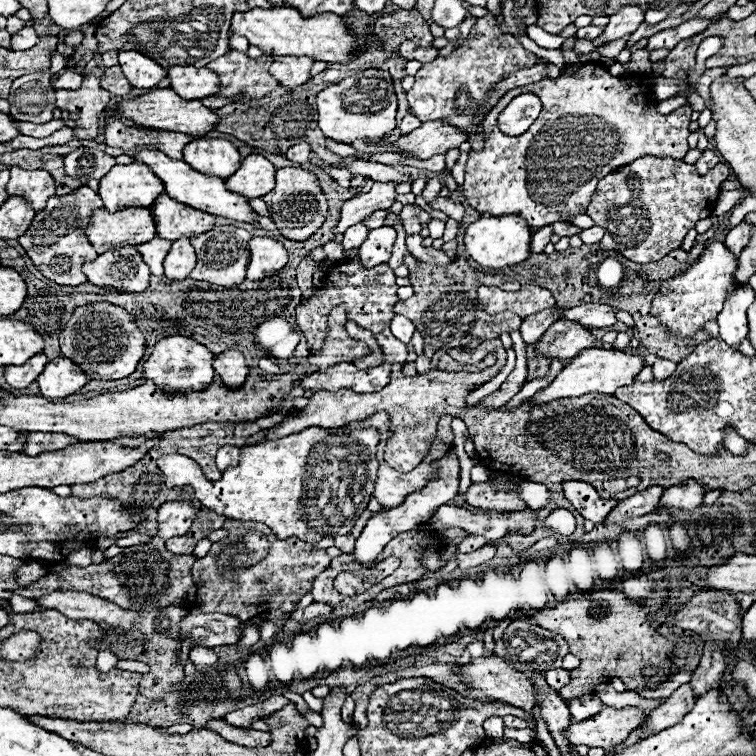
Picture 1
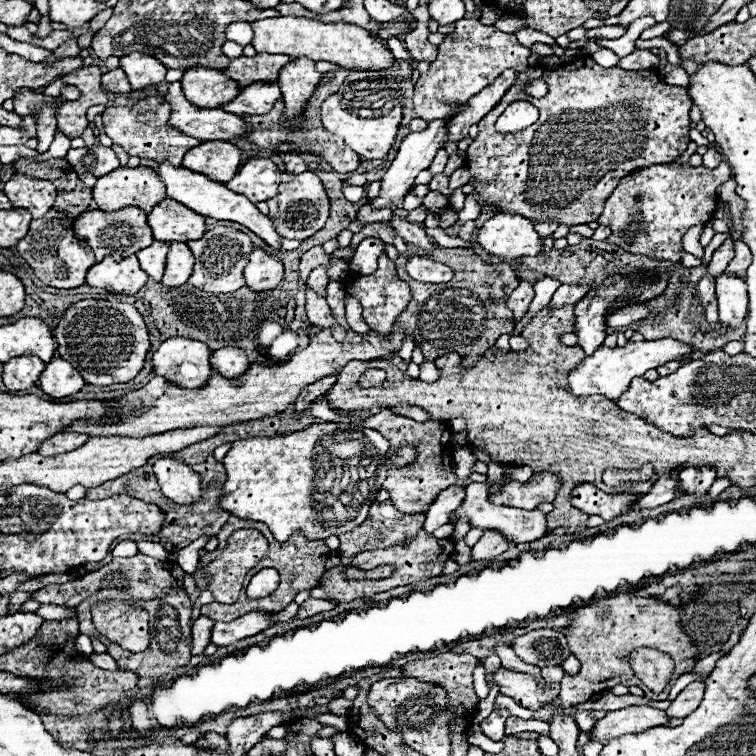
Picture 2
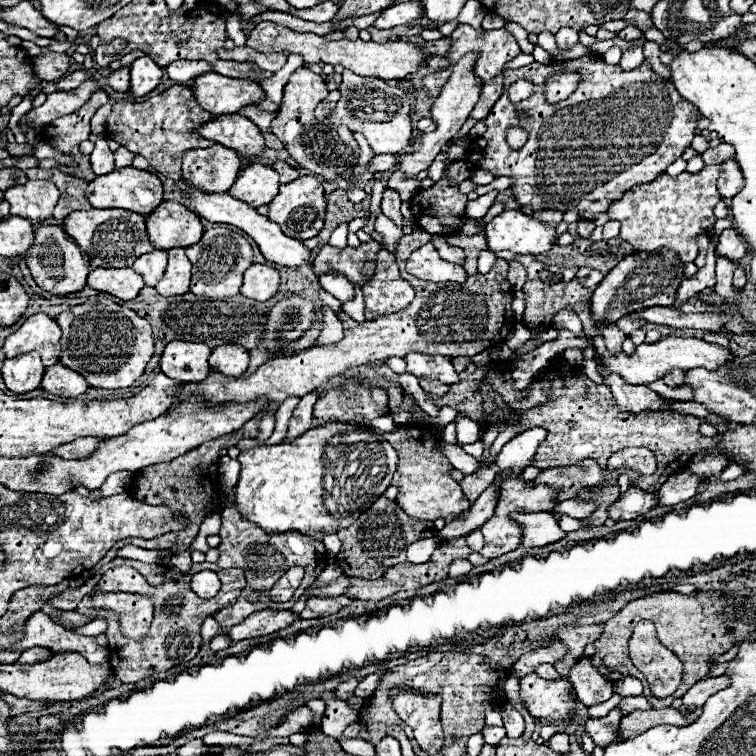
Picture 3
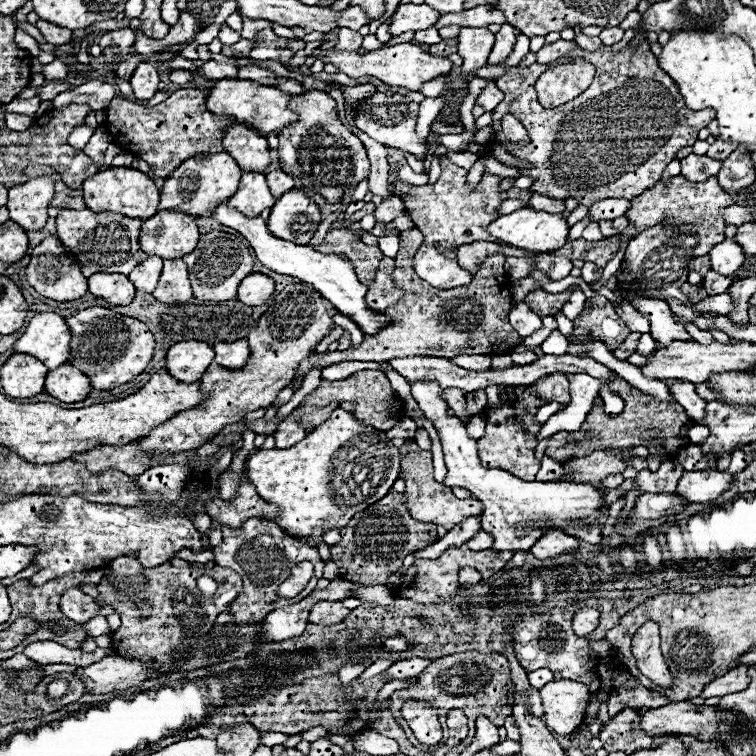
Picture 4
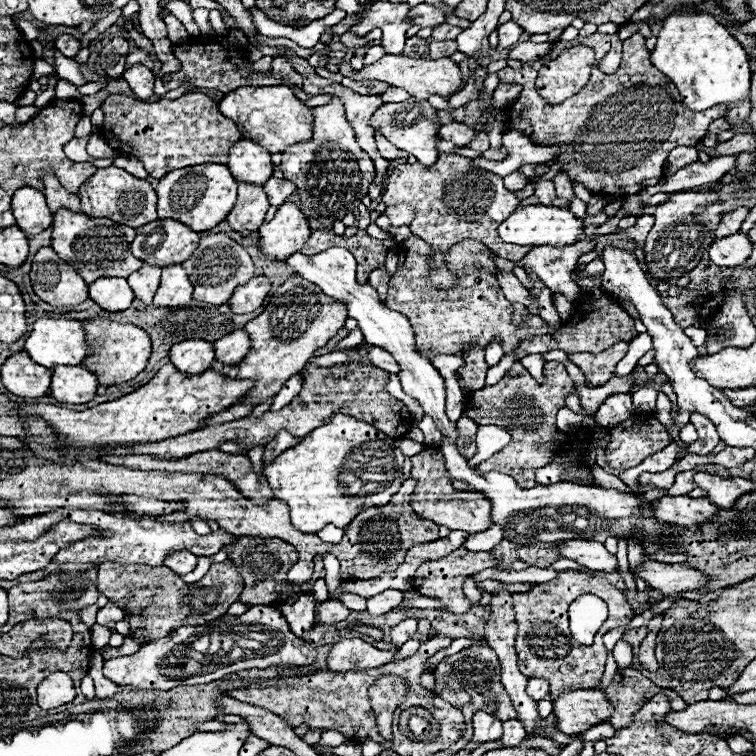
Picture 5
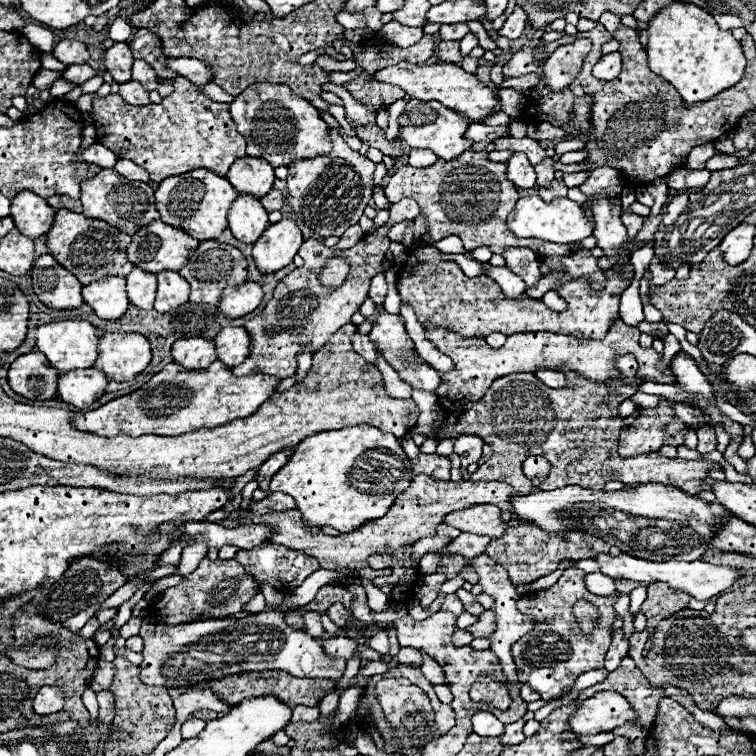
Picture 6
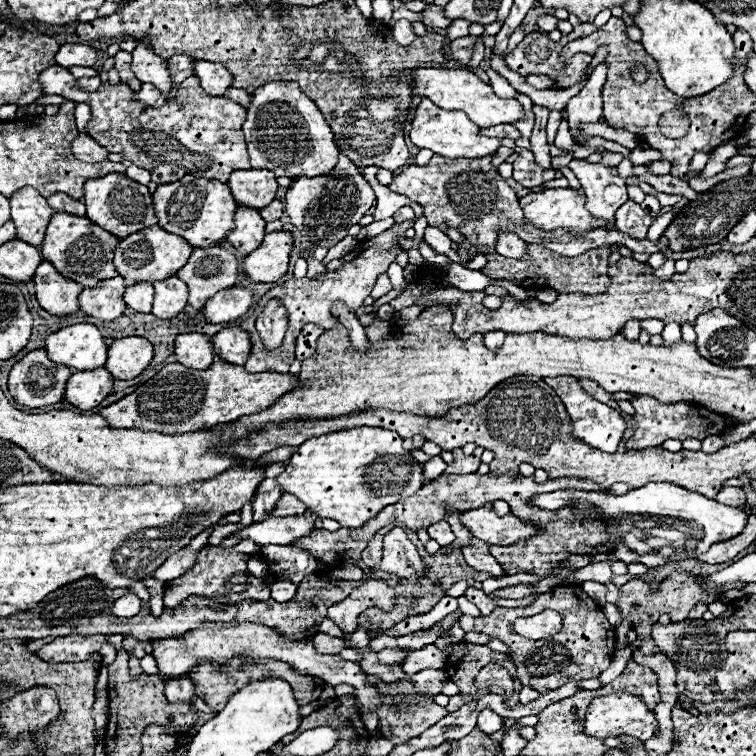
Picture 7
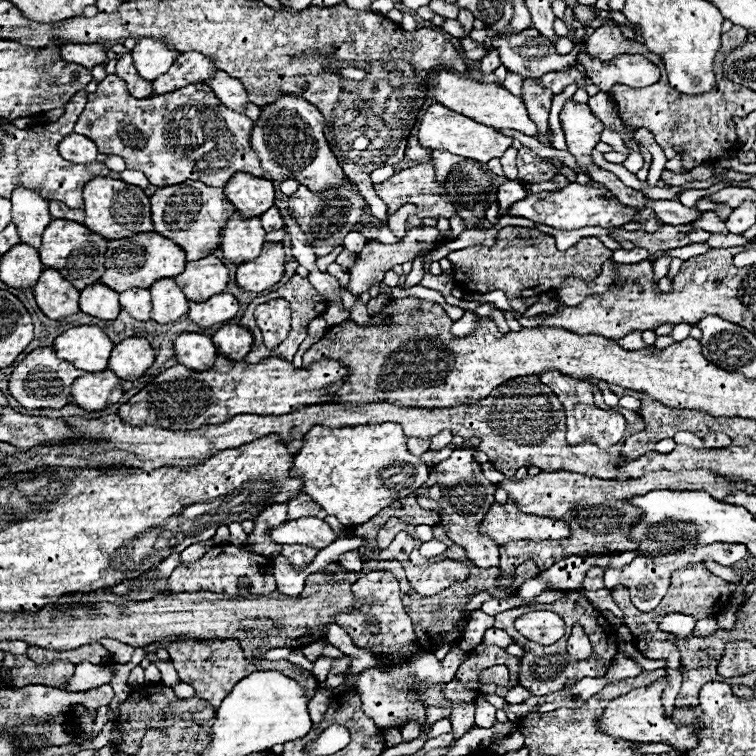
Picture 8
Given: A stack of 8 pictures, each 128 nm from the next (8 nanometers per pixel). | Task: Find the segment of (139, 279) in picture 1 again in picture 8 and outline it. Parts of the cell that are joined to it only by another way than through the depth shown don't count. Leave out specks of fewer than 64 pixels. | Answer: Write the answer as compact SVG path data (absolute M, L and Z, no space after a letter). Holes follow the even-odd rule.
M92 284L80 292L80 310L100 320L112 320L120 314L122 308L118 302L118 292L104 284Z

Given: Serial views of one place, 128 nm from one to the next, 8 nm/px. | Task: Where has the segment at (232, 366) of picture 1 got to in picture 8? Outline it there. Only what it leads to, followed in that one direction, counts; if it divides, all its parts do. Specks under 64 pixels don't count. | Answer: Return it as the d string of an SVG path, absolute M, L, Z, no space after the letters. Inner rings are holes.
M230 324L222 326L212 336L212 342L220 350L220 354L226 356L228 360L244 360L252 348L252 334L248 328L240 324Z

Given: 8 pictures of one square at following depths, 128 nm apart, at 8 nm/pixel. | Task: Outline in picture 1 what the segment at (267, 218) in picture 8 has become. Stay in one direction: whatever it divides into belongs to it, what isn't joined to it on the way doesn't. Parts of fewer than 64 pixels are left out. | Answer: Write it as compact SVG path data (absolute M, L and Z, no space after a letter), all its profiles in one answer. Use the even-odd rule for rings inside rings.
M300 142L300 144L292 146L284 156L286 156L288 160L292 160L292 162L304 164L304 162L310 160L310 144L308 144L308 142Z

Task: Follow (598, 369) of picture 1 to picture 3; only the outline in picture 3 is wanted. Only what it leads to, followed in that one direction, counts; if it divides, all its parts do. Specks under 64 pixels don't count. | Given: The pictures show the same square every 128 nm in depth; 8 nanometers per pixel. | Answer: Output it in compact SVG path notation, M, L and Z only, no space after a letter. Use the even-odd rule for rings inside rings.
M602 336L596 338L594 344L596 344L596 350L600 354L600 360L604 362L604 370L606 372L616 372L626 382L634 382L634 384L650 384L654 380L662 380L668 372L674 372L674 370L682 370L682 372L688 372L688 370L694 370L694 368L716 370L716 368L724 366L726 362L730 362L734 358L734 352L730 348L722 348L718 344L708 344L700 338L668 336L668 338L662 338L660 342L654 342L654 344L636 346L636 352L632 356L626 356L624 352L610 354L606 350L606 346L602 344Z

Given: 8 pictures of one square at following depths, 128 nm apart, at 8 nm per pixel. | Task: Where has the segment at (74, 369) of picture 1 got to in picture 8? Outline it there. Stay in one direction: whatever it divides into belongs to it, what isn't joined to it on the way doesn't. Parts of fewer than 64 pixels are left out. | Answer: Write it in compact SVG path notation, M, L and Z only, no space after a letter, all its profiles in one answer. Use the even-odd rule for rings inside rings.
M112 370L98 374L86 372L72 386L74 404L88 412L98 412L110 404L116 404L122 394L122 380Z

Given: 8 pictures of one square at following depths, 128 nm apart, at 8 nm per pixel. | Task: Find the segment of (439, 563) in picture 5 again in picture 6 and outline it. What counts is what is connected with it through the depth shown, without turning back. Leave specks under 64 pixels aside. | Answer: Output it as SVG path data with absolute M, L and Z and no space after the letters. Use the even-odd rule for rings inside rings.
M442 556L442 562L440 562L438 572L446 572L446 578L454 578L454 576L460 574L460 570L466 564L470 564L470 562L464 556ZM458 590L458 592L456 592L456 596L462 600L464 608L466 608L470 614L482 614L482 612L484 612L484 608L476 602L474 594L470 594L468 590Z

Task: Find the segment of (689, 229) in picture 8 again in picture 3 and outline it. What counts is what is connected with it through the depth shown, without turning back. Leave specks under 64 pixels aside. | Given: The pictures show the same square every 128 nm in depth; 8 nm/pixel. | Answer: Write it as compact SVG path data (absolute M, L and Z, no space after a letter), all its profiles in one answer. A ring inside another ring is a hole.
M442 176L432 188L418 190L410 198L410 210L418 226L432 236L452 236L470 220L466 216L466 194L458 192L458 184L450 184ZM432 242L412 252L406 262L406 272L426 282L465 282L468 277L466 271L458 266L448 266L448 262L438 256Z

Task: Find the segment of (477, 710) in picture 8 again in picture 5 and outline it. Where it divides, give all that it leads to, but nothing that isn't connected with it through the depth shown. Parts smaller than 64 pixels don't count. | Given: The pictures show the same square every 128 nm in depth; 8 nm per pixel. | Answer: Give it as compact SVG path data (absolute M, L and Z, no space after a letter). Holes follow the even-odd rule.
M476 712L474 714L474 742L490 742L490 740L500 740L502 736L502 722L494 718L492 714L486 712Z

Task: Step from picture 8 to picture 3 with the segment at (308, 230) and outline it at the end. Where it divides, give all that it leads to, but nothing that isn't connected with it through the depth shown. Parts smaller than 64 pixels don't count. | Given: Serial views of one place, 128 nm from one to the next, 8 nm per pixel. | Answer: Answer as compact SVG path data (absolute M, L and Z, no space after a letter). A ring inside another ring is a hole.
M308 68L296 70L290 76L288 84L284 86L282 108L280 108L278 116L272 120L272 132L278 134L278 138L284 144L284 150L290 154L292 160L296 160L296 164L300 168L310 170L312 174L318 174L324 180L334 182L338 176L348 178L352 174L352 168L348 166L350 148L346 148L346 144L342 140L326 140L324 128L318 128L320 122L316 120L314 110L322 100L326 100L326 96L328 96L328 88L318 74L314 74Z

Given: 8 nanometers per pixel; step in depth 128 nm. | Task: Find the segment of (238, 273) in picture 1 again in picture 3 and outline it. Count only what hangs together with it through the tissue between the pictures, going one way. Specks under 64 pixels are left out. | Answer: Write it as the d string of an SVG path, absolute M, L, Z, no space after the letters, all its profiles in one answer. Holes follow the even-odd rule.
M226 228L206 230L202 240L186 248L186 256L192 262L192 284L190 292L206 298L226 298L236 296L242 286L242 274L252 264L252 246L250 242Z

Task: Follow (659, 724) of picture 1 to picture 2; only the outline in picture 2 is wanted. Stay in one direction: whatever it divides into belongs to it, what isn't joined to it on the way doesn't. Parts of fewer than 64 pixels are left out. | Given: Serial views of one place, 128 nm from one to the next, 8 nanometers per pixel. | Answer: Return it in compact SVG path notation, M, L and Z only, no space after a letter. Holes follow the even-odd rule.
M692 682L692 684L688 684L688 686L676 696L676 700L674 700L672 706L666 710L666 714L668 714L670 718L684 718L684 716L692 714L692 712L700 706L700 702L702 702L702 698L704 698L704 690L706 690L706 684L704 684L704 682Z

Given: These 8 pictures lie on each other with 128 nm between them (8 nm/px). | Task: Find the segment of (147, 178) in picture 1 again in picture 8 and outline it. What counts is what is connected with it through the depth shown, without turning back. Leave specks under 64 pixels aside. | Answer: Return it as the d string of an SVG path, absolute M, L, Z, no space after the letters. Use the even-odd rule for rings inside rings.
M94 178L84 186L84 226L94 234L100 234L106 240L128 238L130 234L150 232L154 230L150 220L150 198L142 188L130 186L122 180L112 178Z

